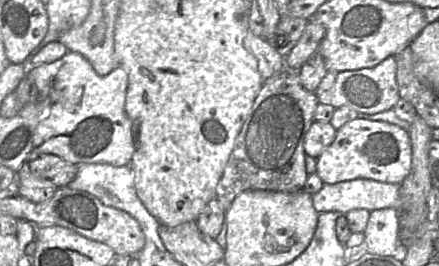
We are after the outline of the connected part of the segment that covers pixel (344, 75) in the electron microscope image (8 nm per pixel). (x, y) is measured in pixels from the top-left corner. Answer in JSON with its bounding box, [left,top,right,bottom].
[320,55,399,114]

